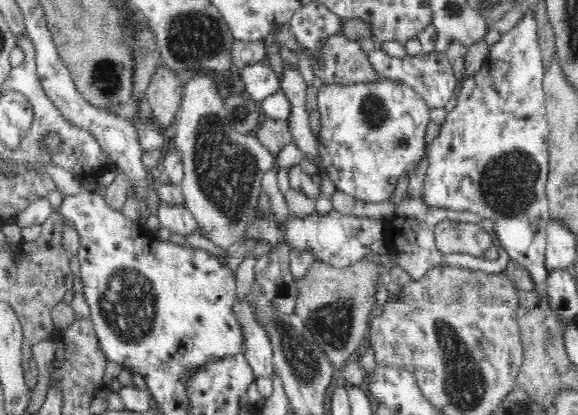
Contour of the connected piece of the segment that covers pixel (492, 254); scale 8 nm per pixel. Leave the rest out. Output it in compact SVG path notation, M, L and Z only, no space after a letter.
M475 220L441 221L435 225L435 244L444 253L464 253L486 260L496 260L500 257L498 244Z

